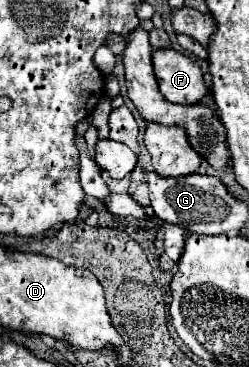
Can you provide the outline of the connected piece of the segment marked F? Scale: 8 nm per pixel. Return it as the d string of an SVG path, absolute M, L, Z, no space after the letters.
M164 48L164 50L154 50L152 62L160 92L168 102L192 106L200 102L208 92L200 66L188 56Z

